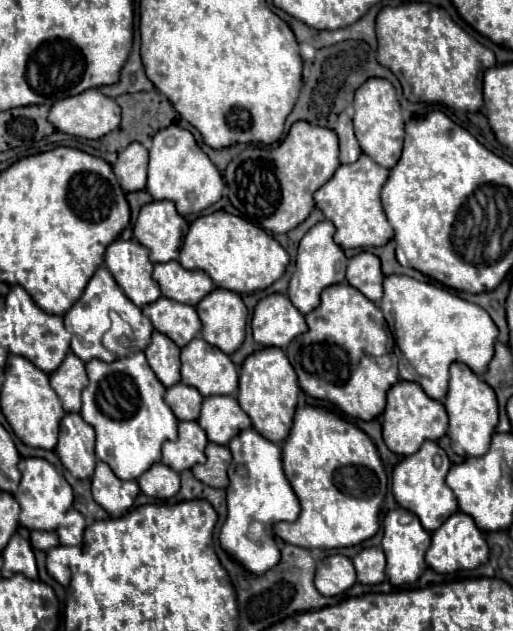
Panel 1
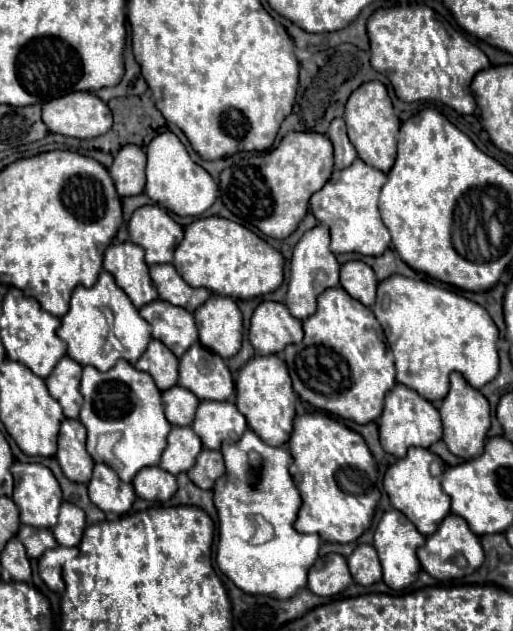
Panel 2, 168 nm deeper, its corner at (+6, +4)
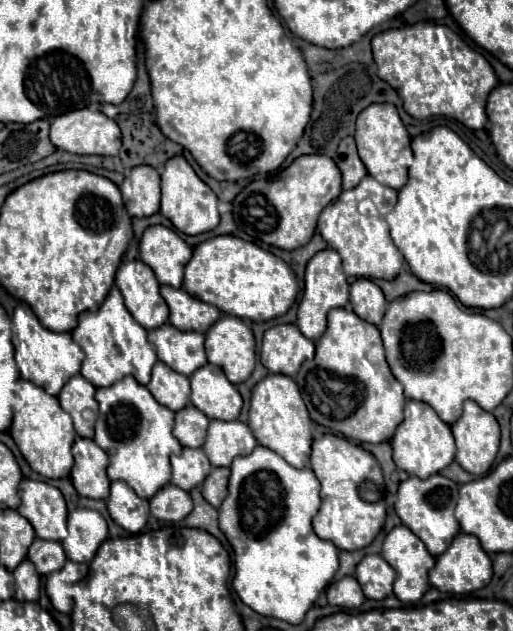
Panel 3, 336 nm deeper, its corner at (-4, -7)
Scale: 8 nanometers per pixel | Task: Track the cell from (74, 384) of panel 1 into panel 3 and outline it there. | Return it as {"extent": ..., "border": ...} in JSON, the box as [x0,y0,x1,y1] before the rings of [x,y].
{"extent":[58,374,98,438],"border":[[[80,374],[74,376],[58,396],[62,410],[72,416],[74,428],[82,438],[94,436],[94,422],[98,418],[98,402],[94,396],[96,388]]]}

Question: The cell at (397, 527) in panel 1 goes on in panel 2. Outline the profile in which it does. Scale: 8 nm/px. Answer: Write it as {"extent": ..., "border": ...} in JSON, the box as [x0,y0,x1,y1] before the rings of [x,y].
{"extent":[374,509,426,589],"border":[[[390,509],[382,515],[376,533],[374,533],[374,547],[378,551],[380,563],[382,563],[382,573],[384,573],[384,583],[390,589],[404,589],[408,587],[420,571],[420,561],[416,557],[416,549],[426,541],[426,537],[400,513],[398,509]]]}

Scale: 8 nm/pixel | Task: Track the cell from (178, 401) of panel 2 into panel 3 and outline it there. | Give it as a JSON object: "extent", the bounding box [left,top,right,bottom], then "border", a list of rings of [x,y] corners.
{"extent":[174,406,210,448],"border":[[[186,406],[176,414],[174,436],[186,448],[200,448],[206,440],[208,424],[210,420],[200,410],[196,410],[194,406]]]}

